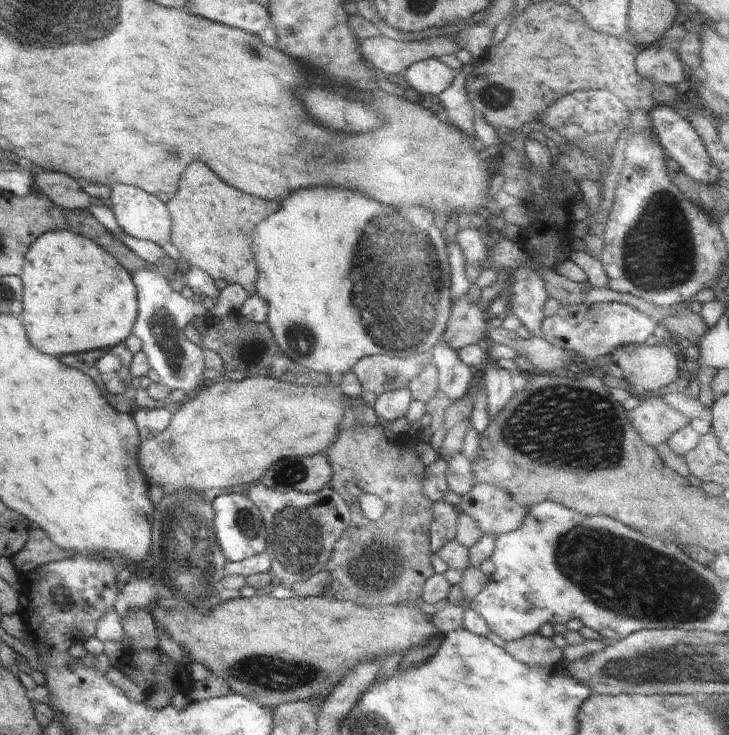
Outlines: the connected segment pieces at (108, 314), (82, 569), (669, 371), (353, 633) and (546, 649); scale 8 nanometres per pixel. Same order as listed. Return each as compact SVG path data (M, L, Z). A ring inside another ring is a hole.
M69 230L50 231L40 235L33 240L24 256L19 277L23 282L24 290L24 310L20 314L20 319L26 328L26 336L30 338L34 348L38 348L40 352L52 354L52 356L62 356L62 354L74 354L74 352L88 352L94 348L111 349L114 345L124 342L133 330L137 318L137 291L131 280L131 274L118 263L118 260L110 252L106 252L105 248L89 238Z
M76 554L70 559L42 565L21 575L20 584L21 610L28 612L30 618L40 618L38 622L28 622L28 629L52 628L48 646L52 646L56 653L66 653L74 644L94 637L98 620L113 610L120 590L112 562L90 554ZM24 596L28 596L28 606L24 606ZM56 596L62 598L60 602L66 602L64 610L56 604Z
M626 344L613 352L630 385L643 386L654 394L677 378L678 358L664 345Z
M265 590L252 598L242 596L235 600L222 601L206 613L200 613L196 608L185 605L172 610L155 606L150 612L158 629L172 636L191 660L204 665L213 676L224 680L231 692L272 710L283 703L310 701L317 697L326 698L348 672L366 661L372 661L383 653L390 657L401 651L408 651L414 646L425 645L436 635L441 636L431 616L422 612L420 606L407 608L397 605L364 606L330 595L278 600Z
M539 633L508 641L503 650L526 665L551 666L563 659L563 650L552 639L542 637Z

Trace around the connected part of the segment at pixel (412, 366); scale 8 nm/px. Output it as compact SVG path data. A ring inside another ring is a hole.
M431 354L414 357L371 355L363 357L352 372L364 391L380 395L407 387L423 372L430 358Z

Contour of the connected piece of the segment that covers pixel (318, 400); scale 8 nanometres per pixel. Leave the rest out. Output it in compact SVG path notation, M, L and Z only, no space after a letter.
M249 375L233 381L222 376L214 382L206 382L198 394L188 396L183 403L177 405L172 410L170 425L161 434L142 440L142 468L152 482L170 482L170 488L166 488L166 492L174 490L172 486L190 486L198 492L206 492L210 488L228 488L232 484L252 484L260 480L262 474L278 460L326 454L337 440L339 427L343 424L342 397L338 384L337 387L296 385L263 375Z

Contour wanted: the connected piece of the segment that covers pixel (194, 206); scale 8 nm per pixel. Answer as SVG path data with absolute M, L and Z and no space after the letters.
M190 162L180 178L180 190L166 206L173 222L170 241L180 250L181 258L188 260L190 266L204 270L208 276L212 276L212 281L246 284L244 288L248 292L256 292L256 262L250 250L250 234L256 222L278 212L278 202L248 196L222 182L206 164Z

